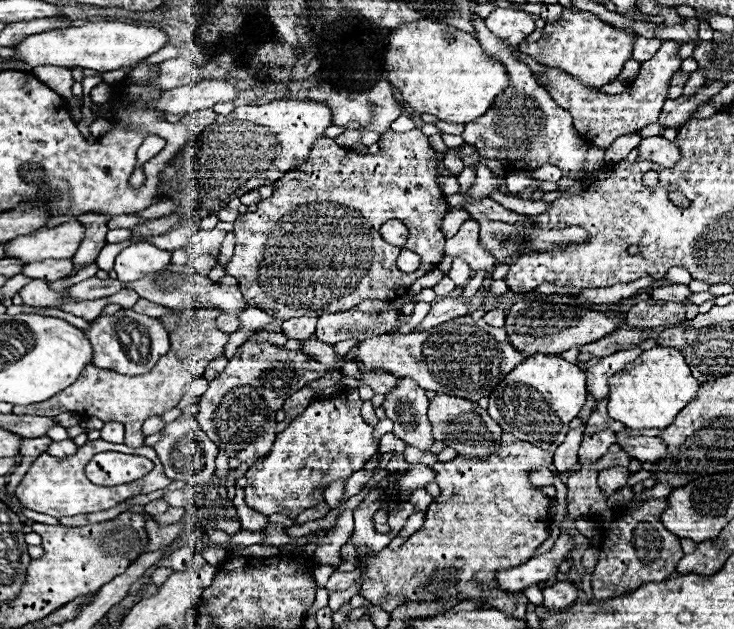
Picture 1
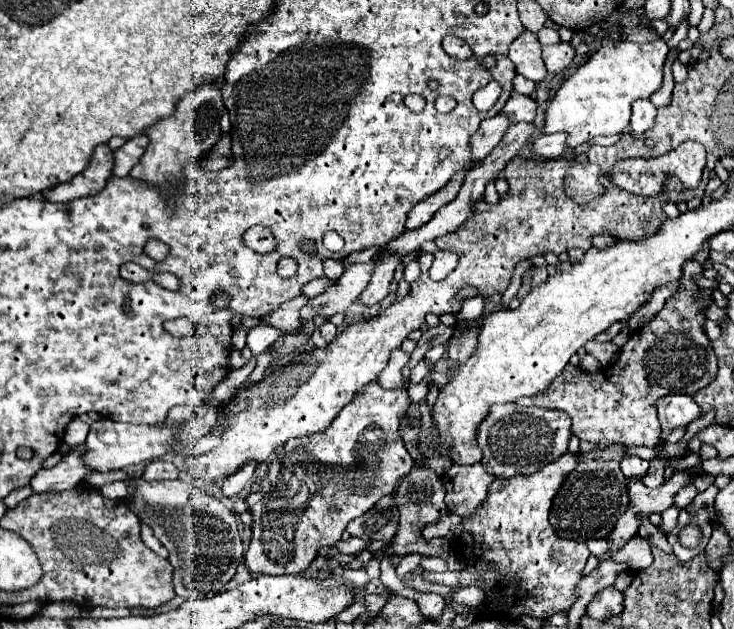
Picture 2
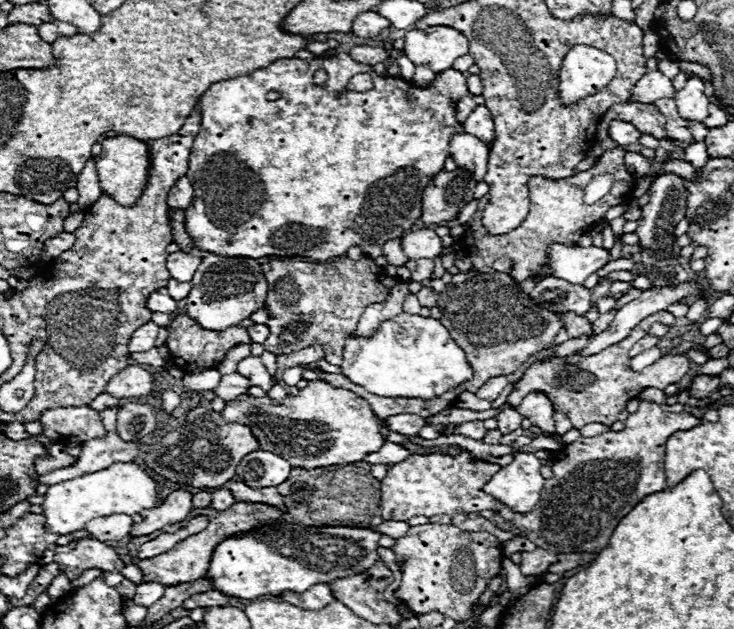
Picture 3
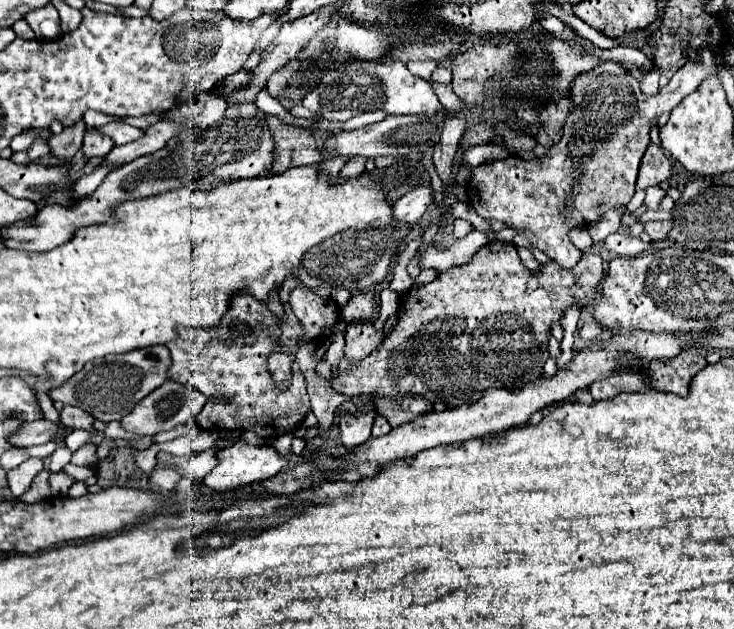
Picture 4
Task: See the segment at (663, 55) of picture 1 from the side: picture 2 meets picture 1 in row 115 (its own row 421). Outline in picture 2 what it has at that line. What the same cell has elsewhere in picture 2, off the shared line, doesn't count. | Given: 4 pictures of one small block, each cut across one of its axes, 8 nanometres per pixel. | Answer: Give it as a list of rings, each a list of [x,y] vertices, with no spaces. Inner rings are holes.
[[[694,260],[684,264],[684,274],[678,280],[676,294],[666,300],[654,320],[632,332],[612,366],[588,374],[568,364],[564,374],[552,382],[548,392],[536,394],[536,398],[518,398],[516,404],[566,412],[572,420],[574,436],[600,444],[600,448],[610,444],[654,448],[660,440],[656,400],[668,394],[692,396],[716,378],[716,354],[704,332],[706,308],[714,304],[714,300],[712,296],[702,296],[702,288],[694,280],[694,276],[702,276],[702,272],[702,266]]]

